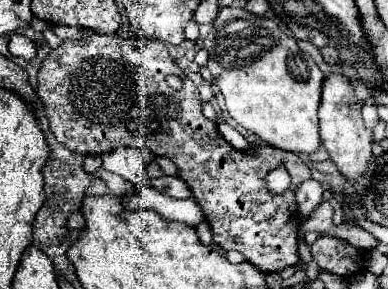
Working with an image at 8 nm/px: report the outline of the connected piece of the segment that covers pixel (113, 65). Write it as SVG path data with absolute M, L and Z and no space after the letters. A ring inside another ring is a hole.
M83 29L81 39L65 39L57 49L51 49L43 59L37 73L37 93L45 105L45 115L49 117L49 125L53 135L61 145L79 153L79 155L103 155L117 147L145 147L155 155L169 157L177 165L177 175L189 185L193 199L201 205L205 221L213 231L213 241L219 243L225 251L239 251L245 259L257 267L261 273L279 273L287 267L295 267L299 263L297 243L299 243L299 211L295 205L297 187L303 179L311 179L309 165L281 149L271 145L253 145L253 151L237 151L231 147L217 131L217 125L209 121L201 113L201 97L197 87L185 77L185 73L177 67L177 63L169 57L167 45L159 39L137 41L121 35L107 35L99 31ZM177 75L183 79L183 89L175 91L167 85L165 77ZM285 165L291 175L291 189L285 195L269 195L265 189L265 175Z

